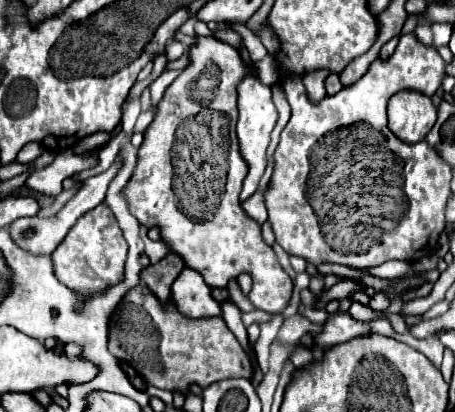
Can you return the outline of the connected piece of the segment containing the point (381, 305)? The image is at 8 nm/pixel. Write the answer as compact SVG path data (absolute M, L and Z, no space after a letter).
M378 292L370 300L368 306L376 311L385 311L391 304L385 293Z

